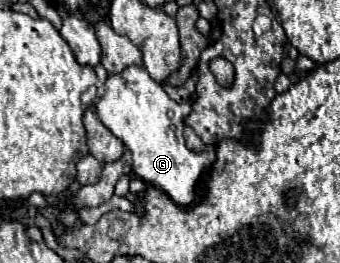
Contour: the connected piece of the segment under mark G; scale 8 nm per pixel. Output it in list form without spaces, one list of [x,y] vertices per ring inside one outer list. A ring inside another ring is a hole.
[[[135,65],[117,75],[109,75],[105,81],[105,95],[97,103],[101,123],[133,153],[135,177],[169,195],[179,207],[193,205],[195,185],[201,173],[215,161],[215,147],[207,147],[201,153],[193,153],[185,147],[183,119],[189,111],[191,105],[188,102],[179,105],[169,99],[163,87],[153,81],[143,67]]]

